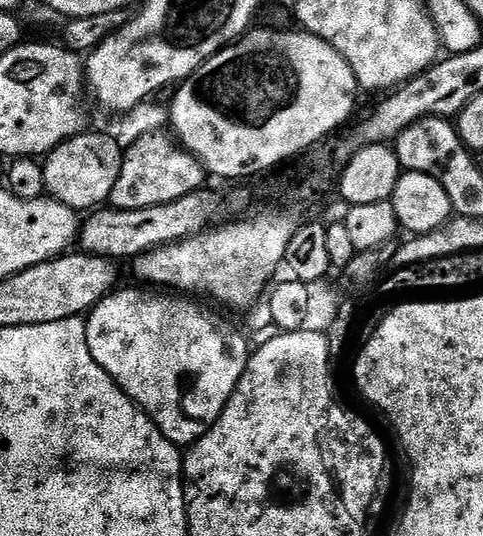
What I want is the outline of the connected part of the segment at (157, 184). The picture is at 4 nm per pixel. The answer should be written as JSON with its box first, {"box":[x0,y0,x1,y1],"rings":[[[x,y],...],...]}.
{"box":[109,133,207,210],"rings":[[[169,133],[148,134],[123,153],[120,176],[116,180],[116,188],[112,188],[110,193],[109,205],[115,210],[139,210],[168,204],[199,193],[203,189],[202,181],[207,181],[207,178],[202,163],[182,149]]]}

